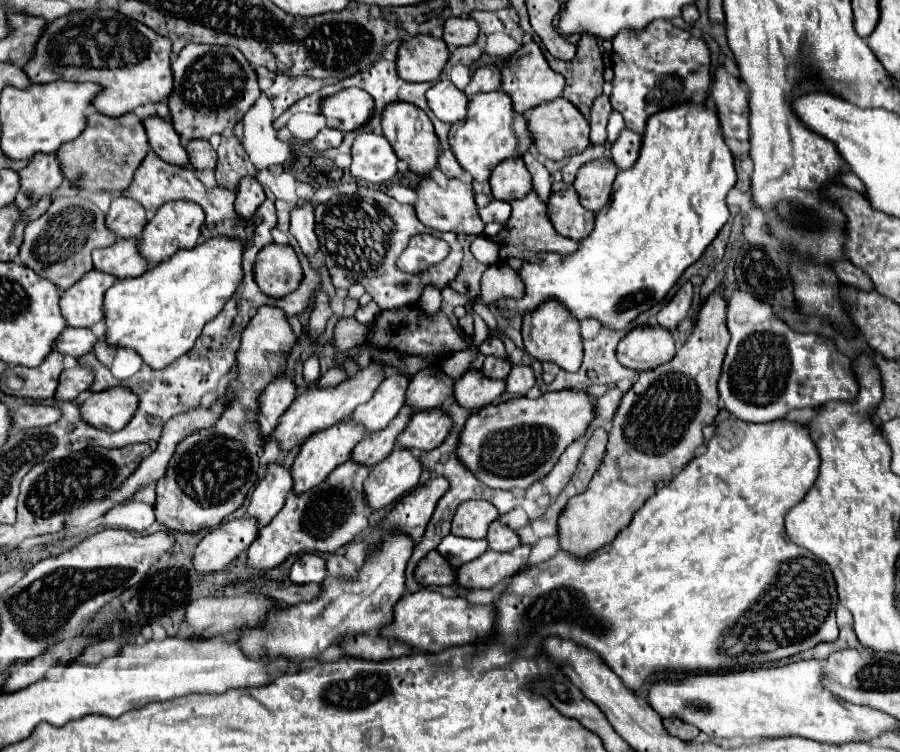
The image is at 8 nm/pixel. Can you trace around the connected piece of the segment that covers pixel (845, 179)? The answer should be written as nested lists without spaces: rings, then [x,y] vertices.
[[[845,172],[843,176],[839,176],[839,182],[845,184],[847,188],[851,188],[851,190],[857,190],[857,192],[865,194],[865,186],[863,186],[863,182],[861,182],[853,172]]]

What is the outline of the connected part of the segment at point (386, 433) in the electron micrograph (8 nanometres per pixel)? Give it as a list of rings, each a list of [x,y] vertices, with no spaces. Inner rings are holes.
[[[403,406],[401,412],[389,422],[387,428],[379,430],[379,432],[373,432],[373,434],[367,434],[351,452],[351,460],[353,462],[359,462],[359,464],[365,464],[365,466],[375,466],[379,464],[381,460],[385,460],[391,450],[393,450],[393,444],[395,444],[395,438],[403,432],[403,428],[407,426],[411,414],[415,410],[413,408],[407,408]]]

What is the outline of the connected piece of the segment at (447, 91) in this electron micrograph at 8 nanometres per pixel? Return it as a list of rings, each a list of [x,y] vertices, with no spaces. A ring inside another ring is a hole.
[[[439,80],[427,90],[427,104],[431,112],[447,124],[459,122],[467,114],[467,96],[449,80]]]

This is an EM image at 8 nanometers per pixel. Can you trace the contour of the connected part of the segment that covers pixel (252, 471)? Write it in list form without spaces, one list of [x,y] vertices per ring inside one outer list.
[[[261,306],[243,330],[241,350],[237,354],[239,378],[229,384],[237,400],[219,416],[215,426],[187,436],[175,450],[167,474],[157,482],[155,518],[175,532],[199,532],[217,528],[243,502],[257,482],[259,458],[263,454],[261,432],[255,424],[257,396],[273,380],[273,374],[285,370],[287,352],[297,342],[287,316],[281,308]]]

